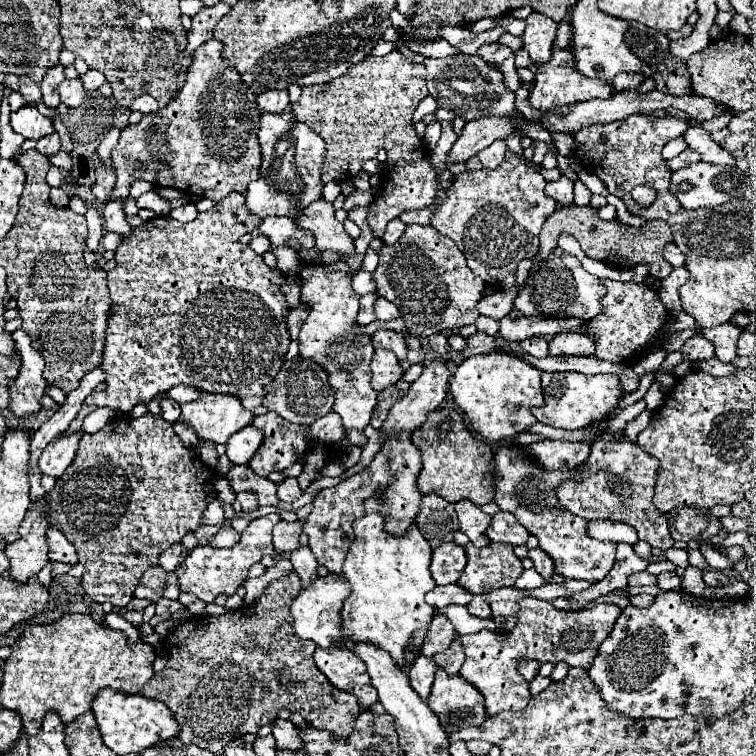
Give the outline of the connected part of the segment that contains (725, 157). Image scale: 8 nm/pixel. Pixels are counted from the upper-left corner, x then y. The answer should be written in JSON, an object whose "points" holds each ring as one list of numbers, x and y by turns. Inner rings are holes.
{"points":[[695,122,685,134,683,140,687,142,689,148,693,148,695,152,701,154,703,162,711,162,711,164,735,164,735,158,719,148,719,144,711,138,711,132,707,132,703,128,703,122]]}

